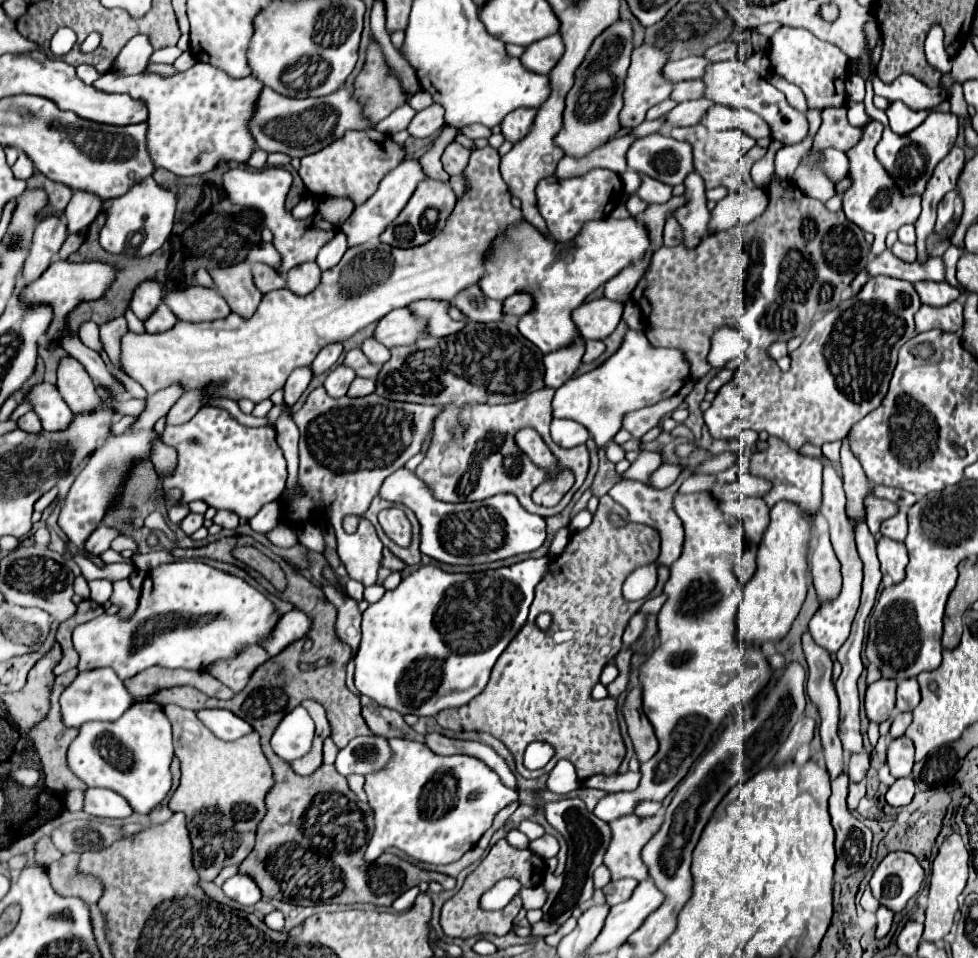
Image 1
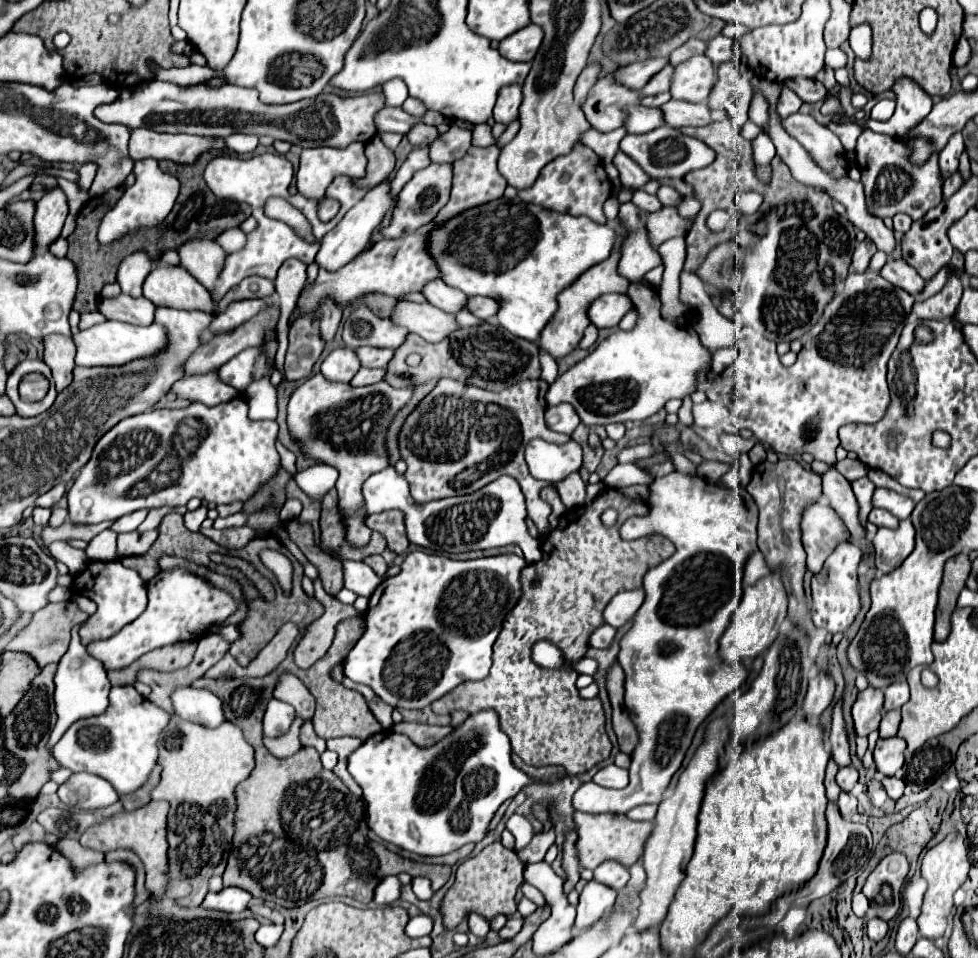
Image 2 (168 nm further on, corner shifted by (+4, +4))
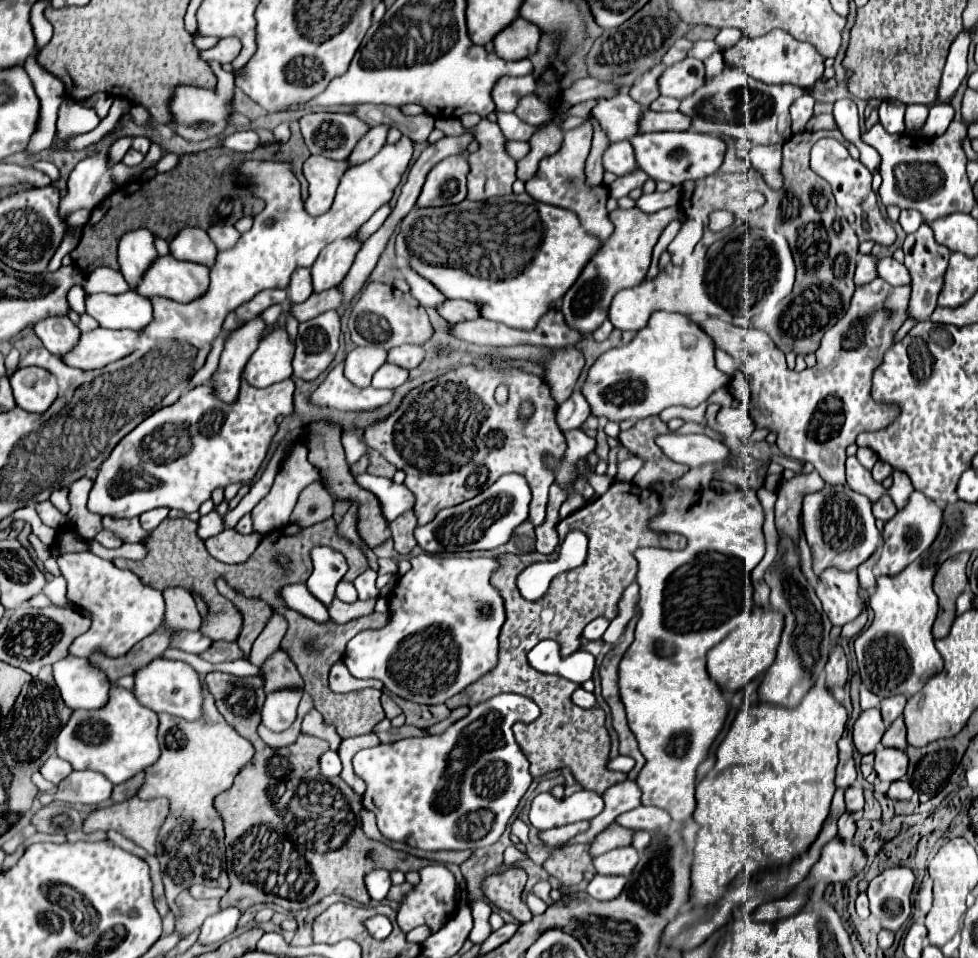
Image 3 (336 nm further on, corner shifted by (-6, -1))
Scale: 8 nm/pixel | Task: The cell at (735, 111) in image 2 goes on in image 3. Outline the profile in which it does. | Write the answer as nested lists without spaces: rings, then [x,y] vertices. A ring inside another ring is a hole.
[[[714,53],[712,57],[708,57],[704,65],[706,65],[706,75],[710,79],[714,79],[714,75],[720,75],[724,71],[724,57],[722,57],[722,53]]]

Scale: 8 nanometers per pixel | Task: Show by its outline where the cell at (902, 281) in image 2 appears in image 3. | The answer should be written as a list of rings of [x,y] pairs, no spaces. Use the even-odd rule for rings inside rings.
[[[882,257],[878,261],[878,275],[890,285],[910,285],[910,271],[904,263],[894,261],[892,257]]]

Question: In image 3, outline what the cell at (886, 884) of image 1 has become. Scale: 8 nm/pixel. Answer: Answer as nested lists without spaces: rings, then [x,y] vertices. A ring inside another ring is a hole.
[[[908,867],[886,869],[870,881],[870,911],[882,921],[884,929],[898,931],[900,925],[910,917],[912,887],[914,873]]]

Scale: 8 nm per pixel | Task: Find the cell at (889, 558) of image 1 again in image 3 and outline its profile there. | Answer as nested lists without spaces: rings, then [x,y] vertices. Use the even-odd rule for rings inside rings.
[[[914,491],[910,495],[908,505],[884,525],[884,545],[880,551],[880,559],[876,563],[876,575],[898,575],[906,565],[918,559],[932,545],[934,537],[940,531],[940,525],[942,509],[920,491]]]

